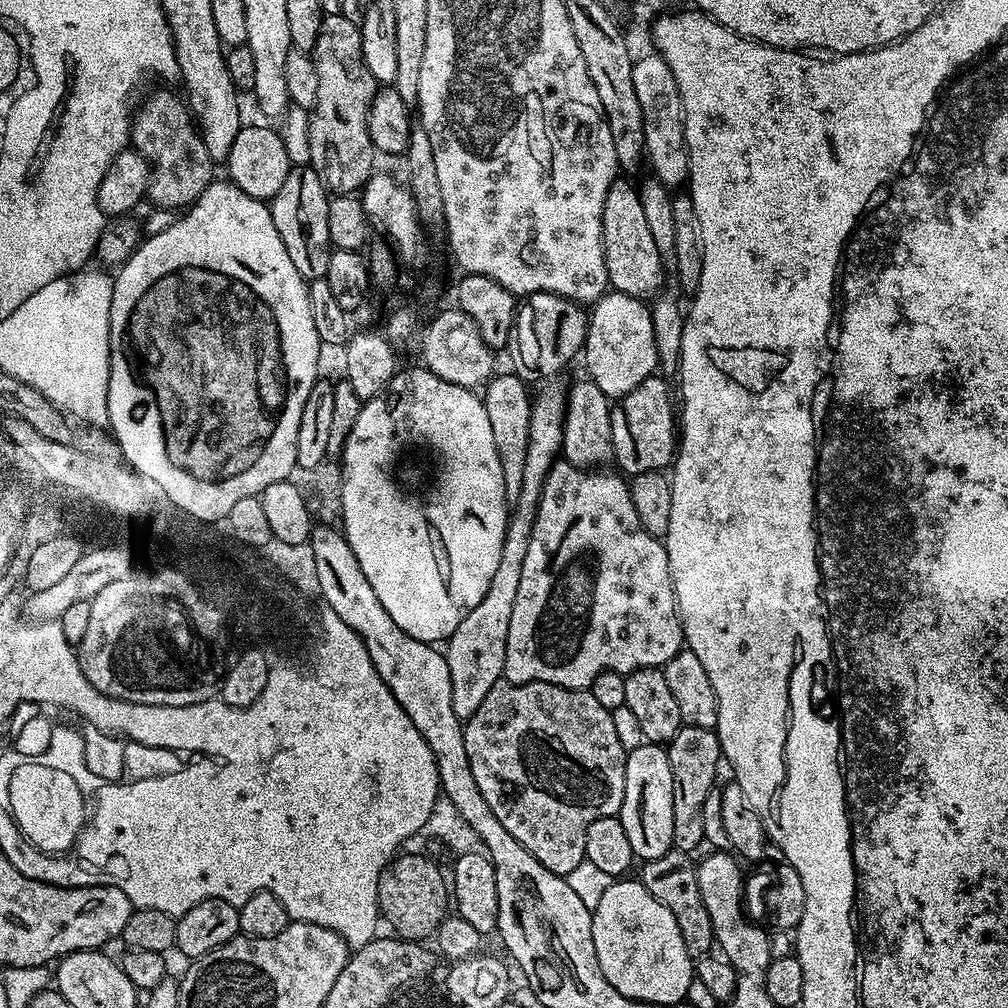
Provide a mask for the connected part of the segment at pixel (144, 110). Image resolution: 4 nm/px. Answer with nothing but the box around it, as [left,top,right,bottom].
[130,92,214,210]

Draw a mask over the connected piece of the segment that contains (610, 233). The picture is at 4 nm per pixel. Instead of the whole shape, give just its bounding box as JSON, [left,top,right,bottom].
[602,178,666,301]

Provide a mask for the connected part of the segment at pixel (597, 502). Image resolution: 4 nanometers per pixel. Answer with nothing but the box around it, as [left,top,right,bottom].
[503,458,685,690]

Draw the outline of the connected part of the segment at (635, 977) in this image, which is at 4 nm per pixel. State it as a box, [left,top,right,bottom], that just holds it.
[592,879,694,1006]

